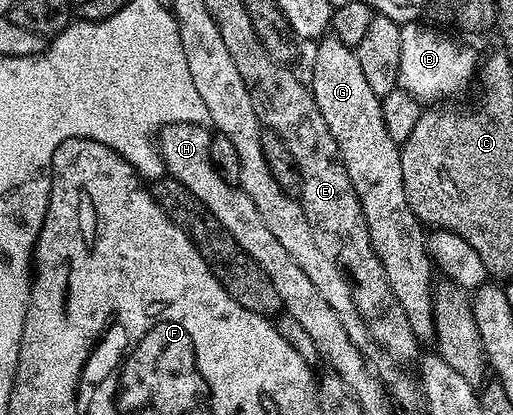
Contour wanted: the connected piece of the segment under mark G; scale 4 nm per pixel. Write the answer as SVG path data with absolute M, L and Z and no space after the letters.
M332 36L320 39L316 46L311 81L313 99L315 104L319 104L319 112L323 112L327 128L331 128L331 136L335 136L343 168L347 168L347 176L351 176L351 188L355 188L355 196L359 196L375 256L379 256L379 264L383 264L383 272L387 272L387 284L391 284L391 292L395 292L395 300L403 304L403 312L407 312L407 320L411 323L411 332L415 332L422 343L432 343L435 338L435 265L426 246L426 227L415 216L403 188L400 145L391 132L387 132L387 124L383 124L381 99L371 92L359 69L356 49Z

